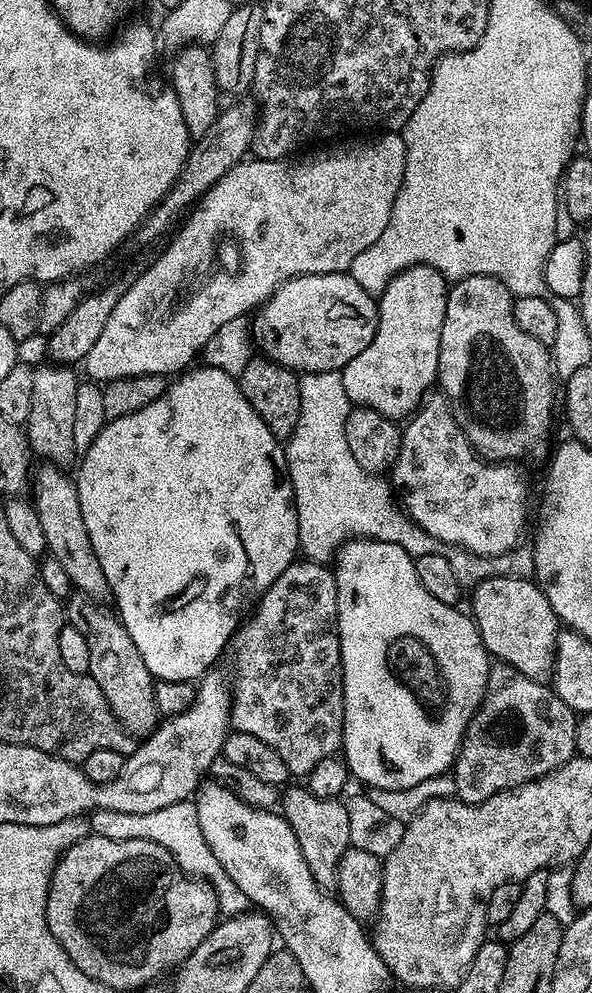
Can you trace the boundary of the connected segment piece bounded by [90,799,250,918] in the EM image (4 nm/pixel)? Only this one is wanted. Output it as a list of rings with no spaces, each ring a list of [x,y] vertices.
[[[191,799],[174,802],[174,806],[165,806],[163,810],[153,810],[151,814],[118,814],[118,810],[98,810],[91,813],[90,828],[97,836],[106,838],[138,838],[158,842],[168,848],[168,853],[176,859],[176,864],[189,876],[211,884],[221,917],[240,916],[249,911],[250,897],[242,894],[238,882],[222,870],[222,862],[214,858],[214,850],[206,844],[202,826],[198,826],[196,805]]]

